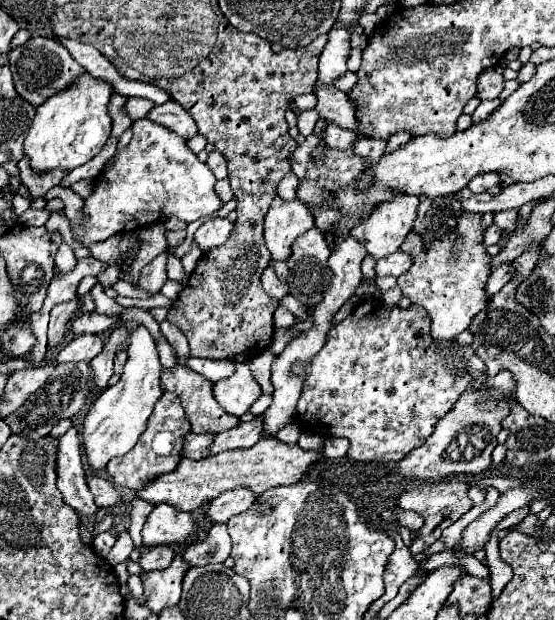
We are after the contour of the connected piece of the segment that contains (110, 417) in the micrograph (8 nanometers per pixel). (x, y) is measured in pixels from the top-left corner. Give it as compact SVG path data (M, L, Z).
M143 325L131 331L127 351L129 351L129 359L121 379L113 387L107 387L91 405L89 413L85 415L83 447L85 447L87 465L91 471L105 469L113 457L125 455L135 447L139 435L145 431L147 419L153 413L157 399L163 395L159 387L161 363L157 357L155 341Z

